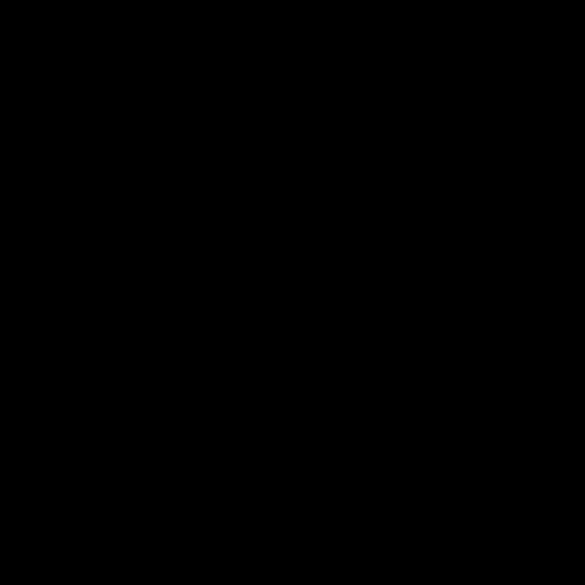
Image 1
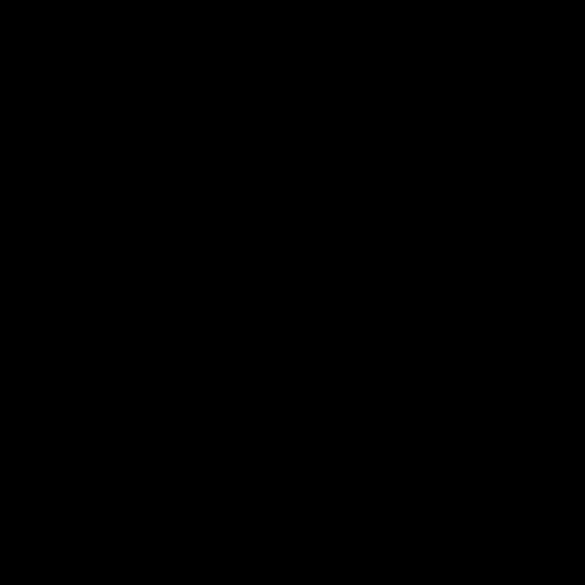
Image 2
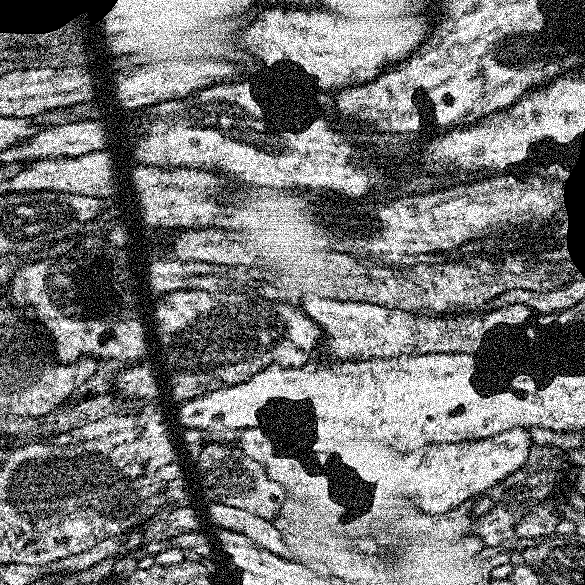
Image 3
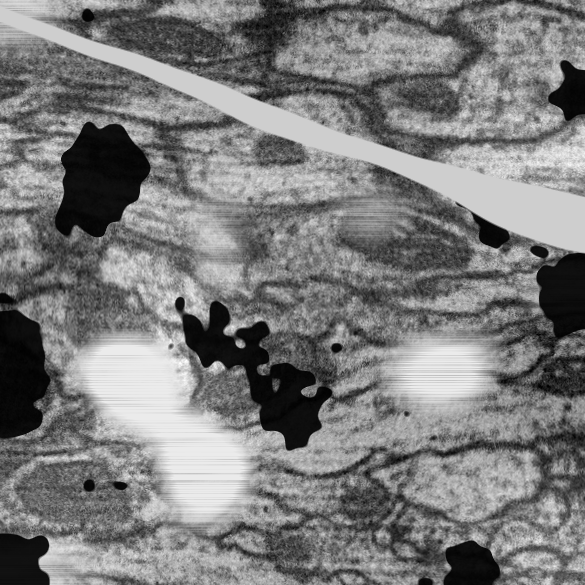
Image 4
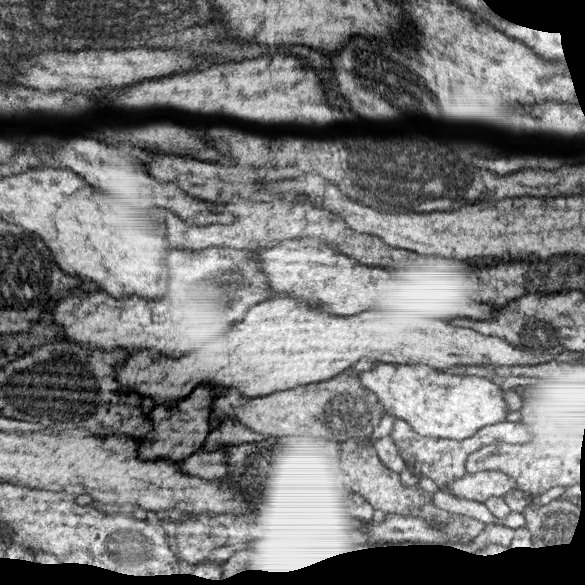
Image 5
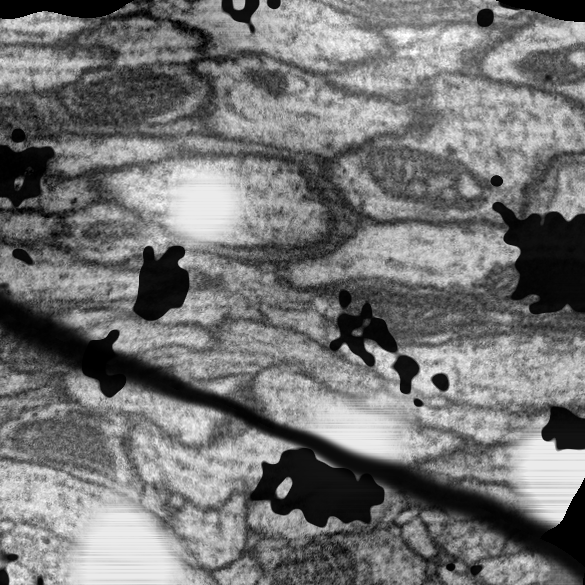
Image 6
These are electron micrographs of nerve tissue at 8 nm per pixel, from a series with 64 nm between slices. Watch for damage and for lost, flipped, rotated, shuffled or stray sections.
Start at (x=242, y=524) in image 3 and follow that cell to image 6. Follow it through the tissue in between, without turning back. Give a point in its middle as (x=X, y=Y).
(x=244, y=574)

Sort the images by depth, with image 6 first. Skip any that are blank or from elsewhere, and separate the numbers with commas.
6, 5, 4, 3

